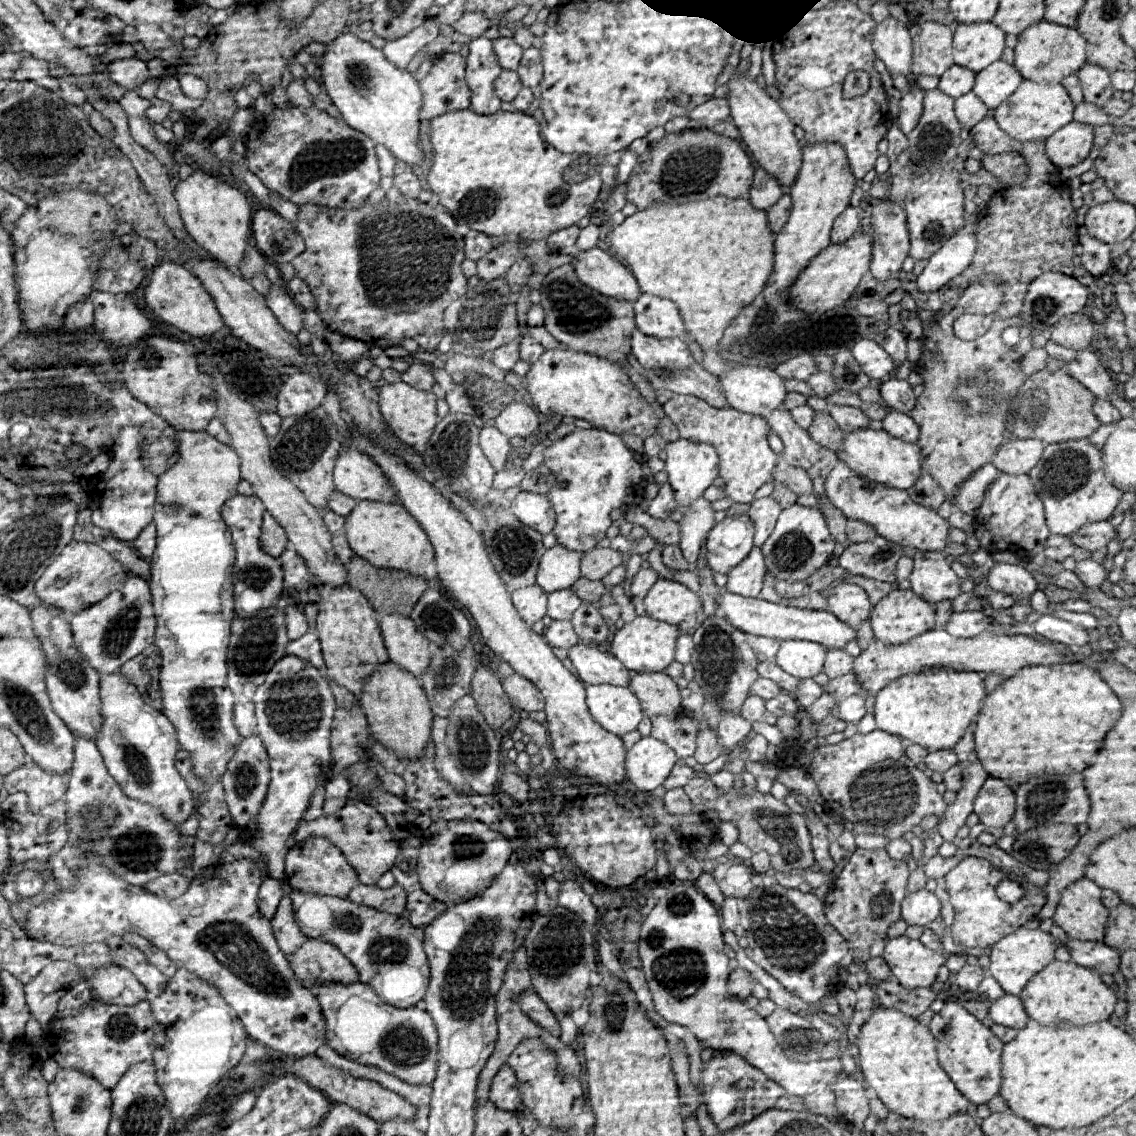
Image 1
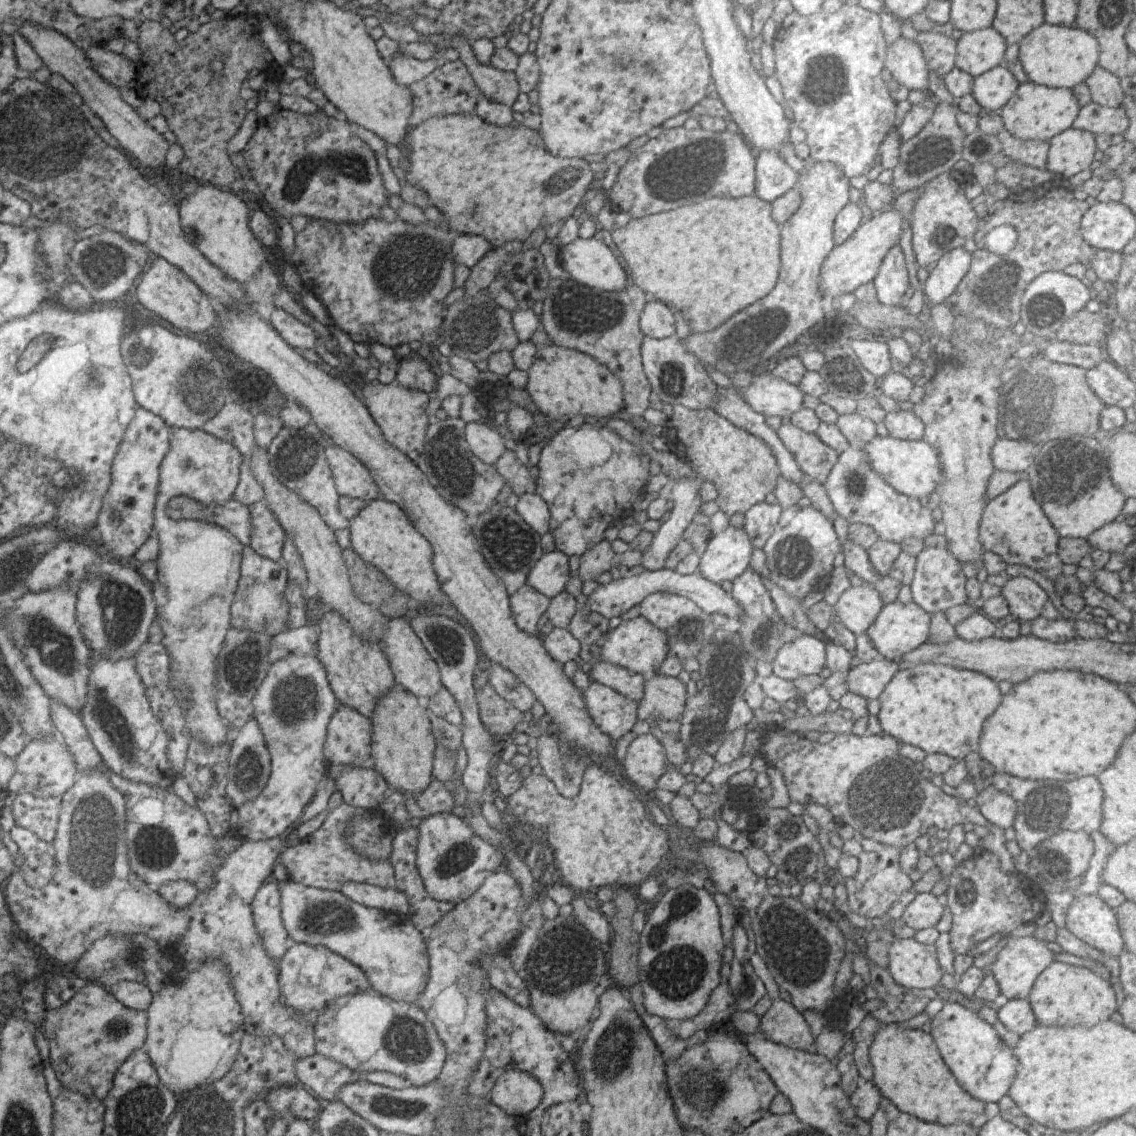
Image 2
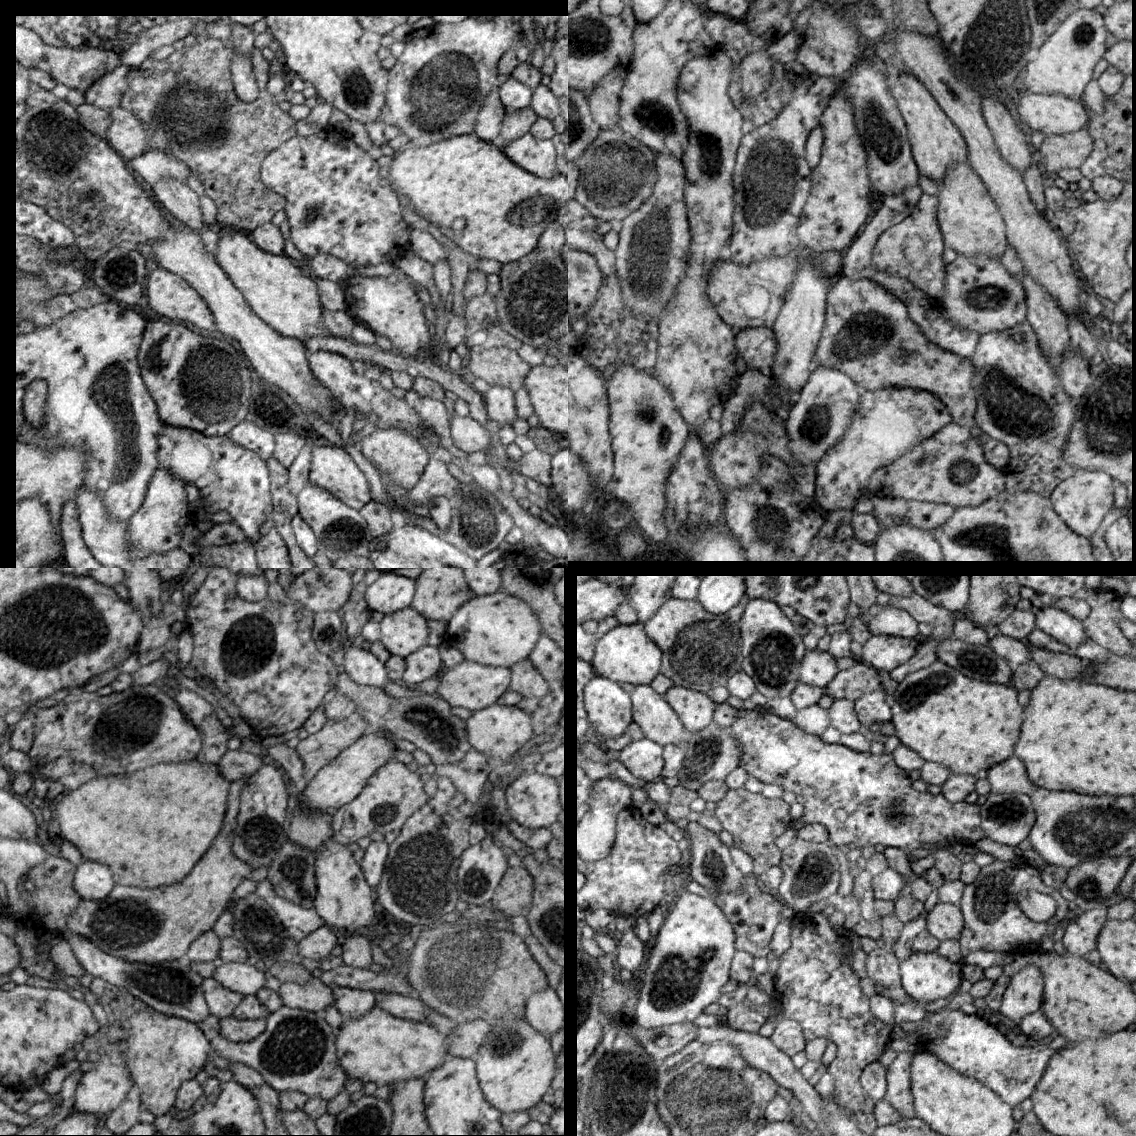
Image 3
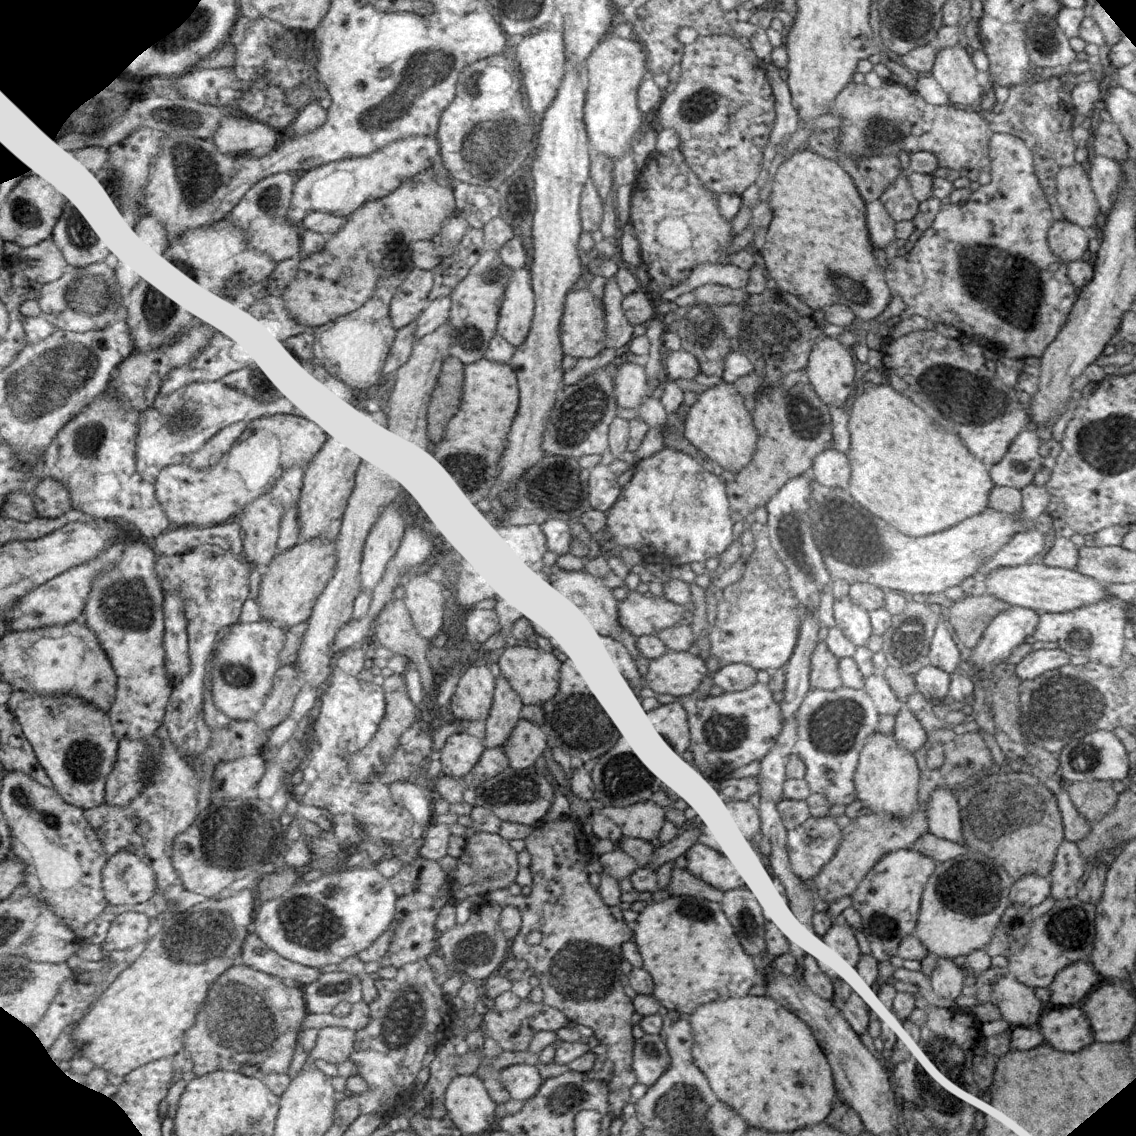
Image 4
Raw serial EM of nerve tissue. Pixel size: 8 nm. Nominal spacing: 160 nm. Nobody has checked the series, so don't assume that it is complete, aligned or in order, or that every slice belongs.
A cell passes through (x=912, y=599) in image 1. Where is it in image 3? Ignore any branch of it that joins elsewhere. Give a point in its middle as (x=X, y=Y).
(x=883, y=652)

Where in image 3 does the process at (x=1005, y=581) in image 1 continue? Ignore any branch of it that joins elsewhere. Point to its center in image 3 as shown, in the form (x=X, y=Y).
(x=1061, y=626)

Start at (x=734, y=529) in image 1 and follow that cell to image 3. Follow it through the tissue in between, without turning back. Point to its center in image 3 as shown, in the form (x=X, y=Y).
(x=723, y=587)

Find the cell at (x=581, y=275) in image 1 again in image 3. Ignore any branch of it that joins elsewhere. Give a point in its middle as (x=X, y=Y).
(x=5, y=817)

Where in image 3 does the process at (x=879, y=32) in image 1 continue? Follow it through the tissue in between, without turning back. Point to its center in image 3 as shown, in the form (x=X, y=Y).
(x=362, y=665)

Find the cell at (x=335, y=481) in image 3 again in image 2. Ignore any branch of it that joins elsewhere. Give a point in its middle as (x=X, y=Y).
(x=355, y=481)

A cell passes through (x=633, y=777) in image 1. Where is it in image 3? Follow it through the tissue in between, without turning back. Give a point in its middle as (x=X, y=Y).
(x=644, y=759)

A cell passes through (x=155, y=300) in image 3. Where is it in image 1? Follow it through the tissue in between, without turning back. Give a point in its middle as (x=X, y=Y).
(x=176, y=294)

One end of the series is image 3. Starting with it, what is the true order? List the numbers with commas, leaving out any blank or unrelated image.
3, 4, 2, 1

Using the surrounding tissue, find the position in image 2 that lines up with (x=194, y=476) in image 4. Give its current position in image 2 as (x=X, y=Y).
(x=257, y=785)

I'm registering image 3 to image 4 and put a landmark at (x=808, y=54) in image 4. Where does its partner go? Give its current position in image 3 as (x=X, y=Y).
(x=344, y=87)

